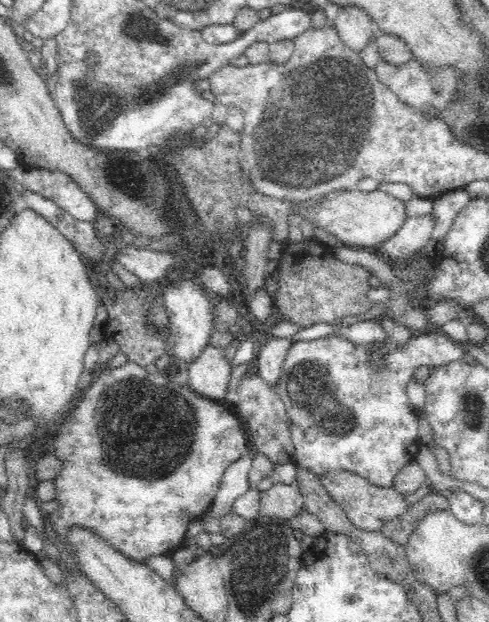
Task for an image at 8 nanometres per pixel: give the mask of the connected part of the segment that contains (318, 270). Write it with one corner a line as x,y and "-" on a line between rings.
303,240
284,246
278,264
279,287
273,296
276,315
282,320
306,328
316,322
339,324
344,316
358,316
369,312
374,302
368,299
370,272
362,266
342,262
332,255
331,247
320,241

